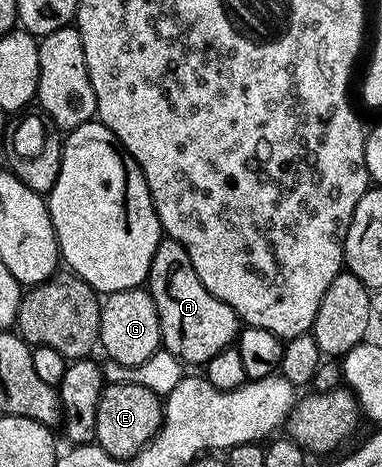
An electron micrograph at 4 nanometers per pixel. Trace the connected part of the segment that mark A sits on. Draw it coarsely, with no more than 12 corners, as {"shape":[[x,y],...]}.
{"shape":[[163,239],[147,288],[164,348],[201,367],[236,342],[236,311]]}

